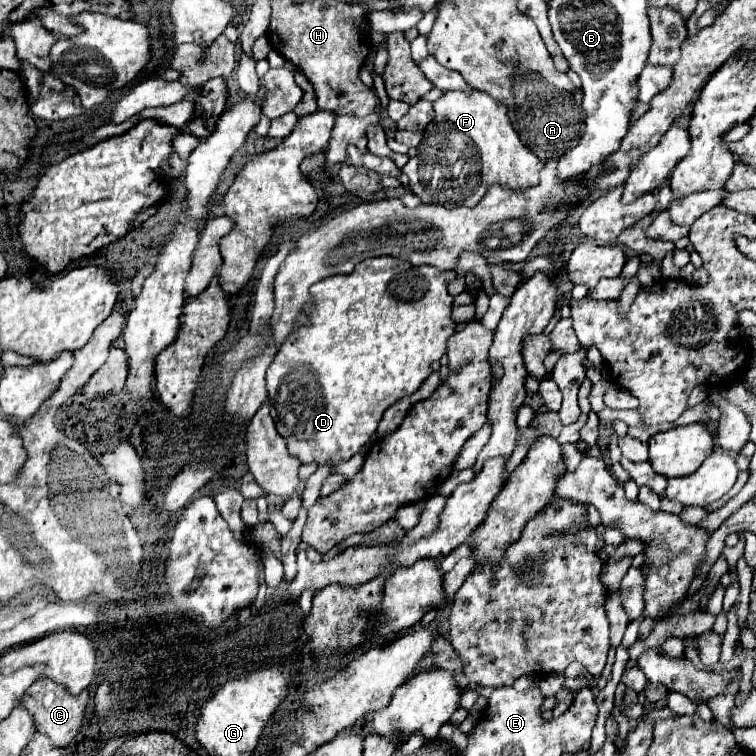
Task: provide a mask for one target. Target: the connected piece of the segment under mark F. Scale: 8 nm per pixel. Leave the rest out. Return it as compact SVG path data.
M445 91L439 101L433 103L435 121L425 129L423 141L417 147L417 157L409 159L403 167L403 173L409 177L411 191L427 205L443 205L447 209L455 207L475 207L481 197L487 193L491 185L505 185L513 191L523 191L535 187L539 183L539 171L545 167L547 159L539 159L531 153L521 139L517 137L511 121L507 117L507 109L493 101L483 91Z

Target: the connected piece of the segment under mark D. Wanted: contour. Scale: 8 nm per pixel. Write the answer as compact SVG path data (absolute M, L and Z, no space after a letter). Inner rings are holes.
M387 255L365 259L353 269L353 273L327 277L311 287L311 313L309 313L311 325L299 325L287 337L287 341L283 341L283 345L277 351L277 357L267 369L267 391L269 391L269 405L273 409L273 419L277 431L287 441L293 457L299 457L299 461L303 463L317 463L317 465L339 465L343 461L349 461L369 441L385 409L395 401L413 395L421 387L421 383L433 373L431 363L439 361L445 355L447 339L455 333L455 321L451 319L453 297L447 291L447 283L455 277L457 277L455 271L439 271L435 267L412 267L408 261Z

